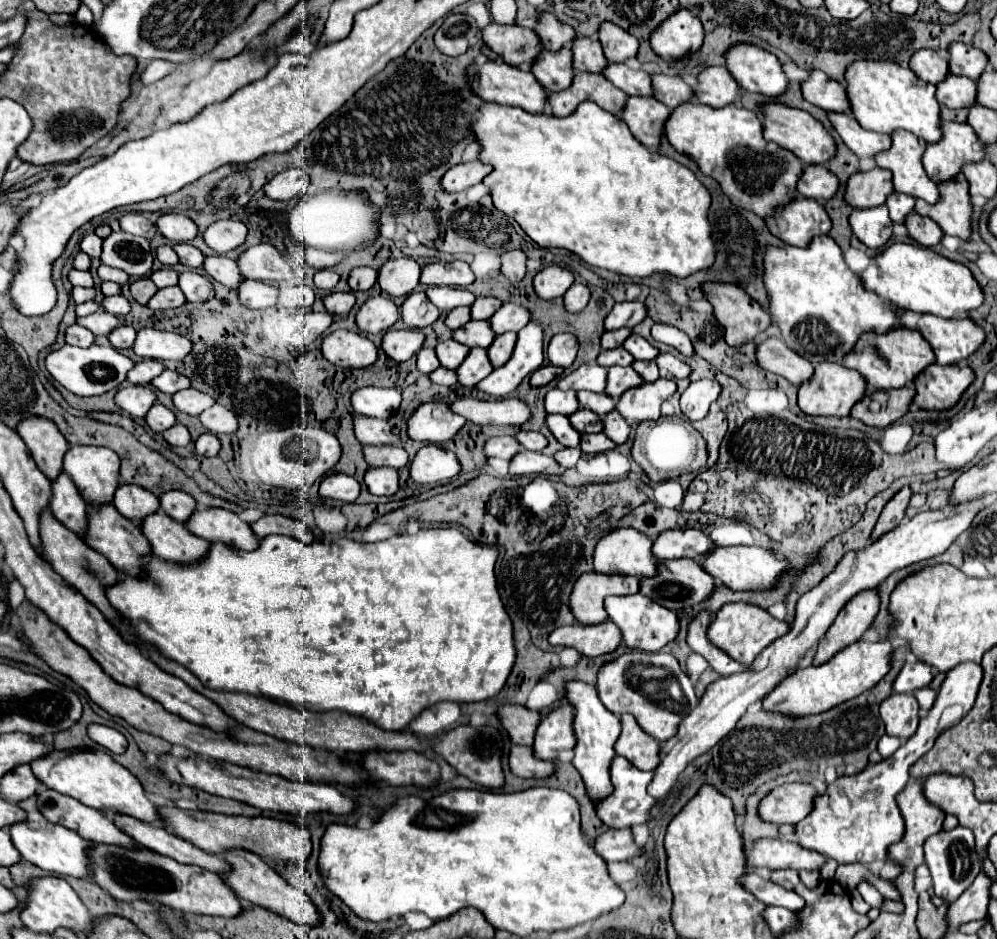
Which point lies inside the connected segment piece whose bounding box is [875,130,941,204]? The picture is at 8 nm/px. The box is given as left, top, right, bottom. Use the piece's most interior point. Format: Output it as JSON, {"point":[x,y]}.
{"point":[904,159]}

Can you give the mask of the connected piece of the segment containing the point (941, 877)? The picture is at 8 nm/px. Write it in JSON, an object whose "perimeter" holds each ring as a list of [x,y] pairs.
{"perimeter":[[[957,826],[951,832],[941,830],[937,836],[931,836],[925,842],[925,862],[929,866],[931,878],[933,878],[933,890],[935,896],[941,896],[945,904],[953,904],[975,880],[975,876],[981,870],[981,860],[975,852],[975,842],[971,838],[971,830]]]}

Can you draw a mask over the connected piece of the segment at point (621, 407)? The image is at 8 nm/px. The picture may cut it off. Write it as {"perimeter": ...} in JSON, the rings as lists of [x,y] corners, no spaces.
{"perimeter":[[[659,378],[657,382],[645,382],[639,388],[627,390],[619,402],[617,412],[635,422],[657,420],[661,416],[661,404],[677,392],[677,384],[671,378]]]}

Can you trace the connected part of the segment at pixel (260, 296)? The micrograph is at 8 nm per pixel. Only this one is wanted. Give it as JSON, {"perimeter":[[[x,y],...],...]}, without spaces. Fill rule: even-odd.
{"perimeter":[[[245,280],[237,290],[237,296],[239,296],[241,304],[247,306],[247,308],[275,306],[277,304],[277,294],[279,294],[279,290],[275,286],[267,286],[259,280]]]}

